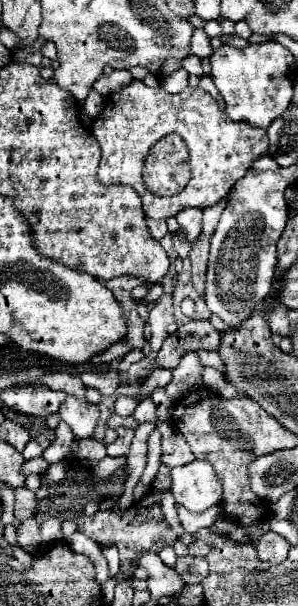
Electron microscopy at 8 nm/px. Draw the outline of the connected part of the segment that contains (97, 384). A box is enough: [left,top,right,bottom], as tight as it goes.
[80,371,120,395]

